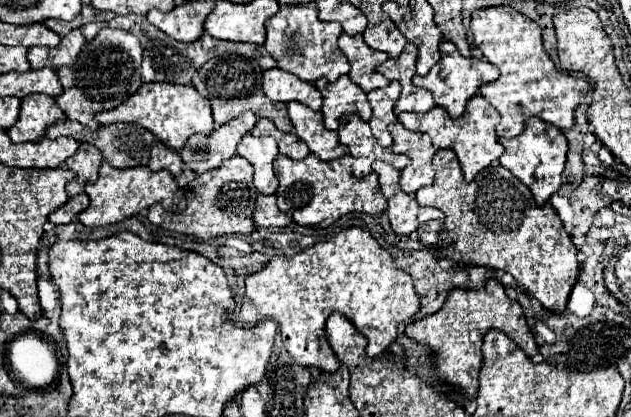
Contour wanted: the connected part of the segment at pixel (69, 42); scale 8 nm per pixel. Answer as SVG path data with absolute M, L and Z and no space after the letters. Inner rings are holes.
M75 29L69 35L61 37L61 43L57 47L31 47L27 59L31 63L31 69L71 67L83 49L83 43L85 39L81 31Z

